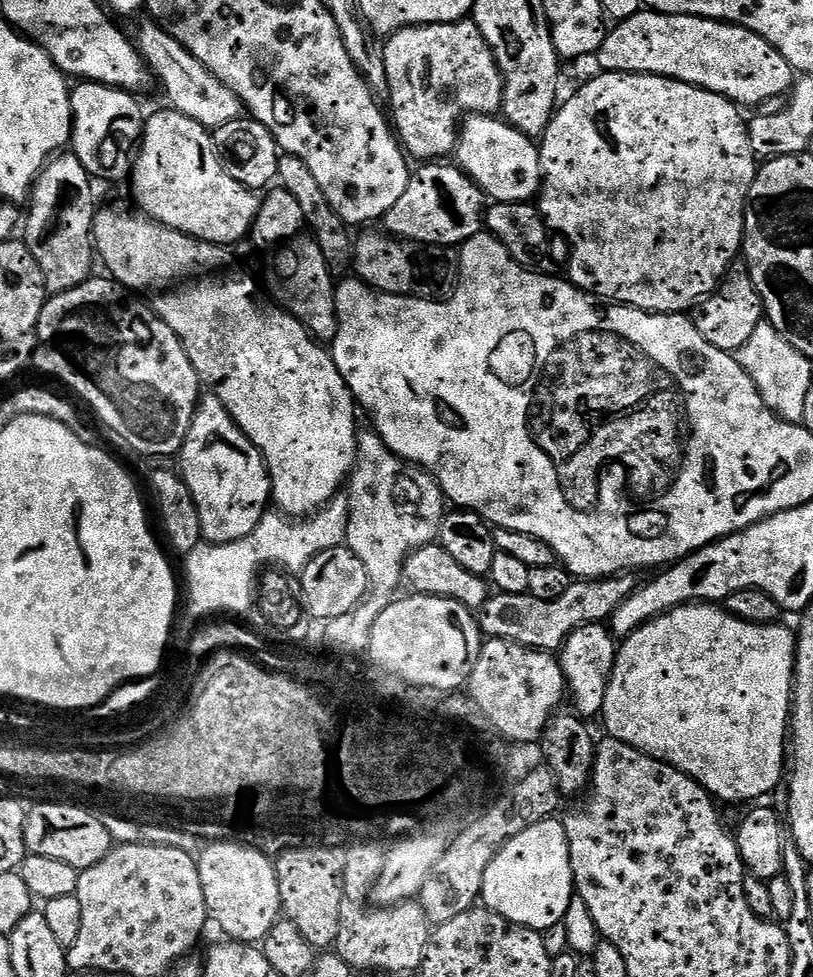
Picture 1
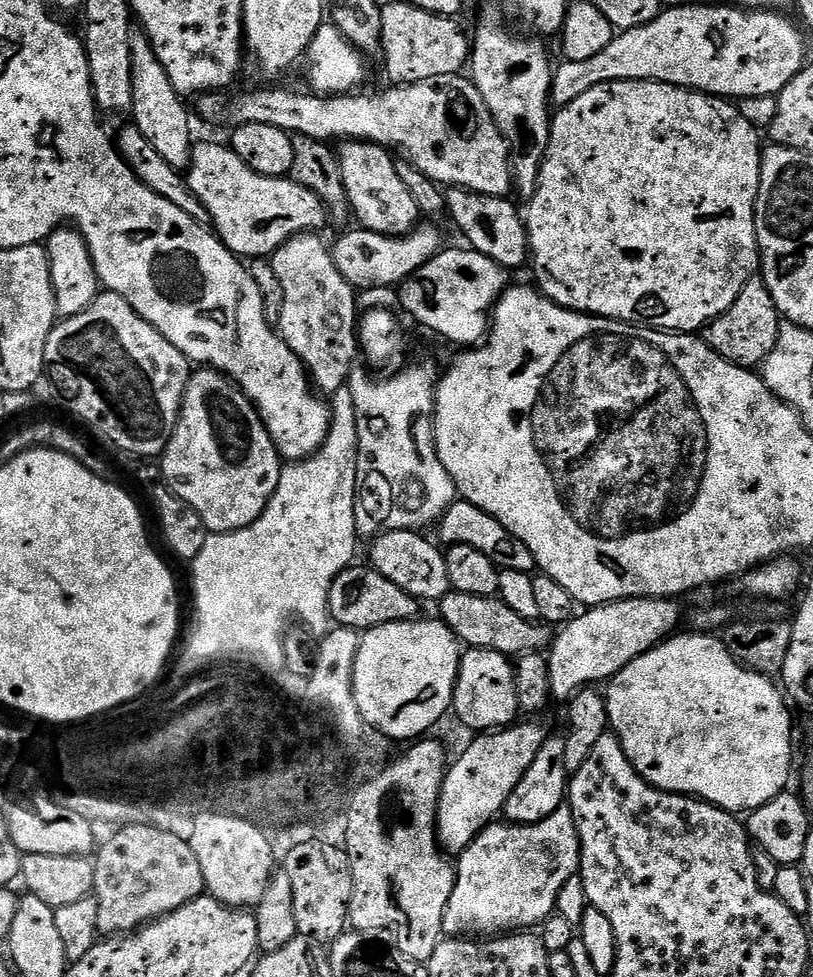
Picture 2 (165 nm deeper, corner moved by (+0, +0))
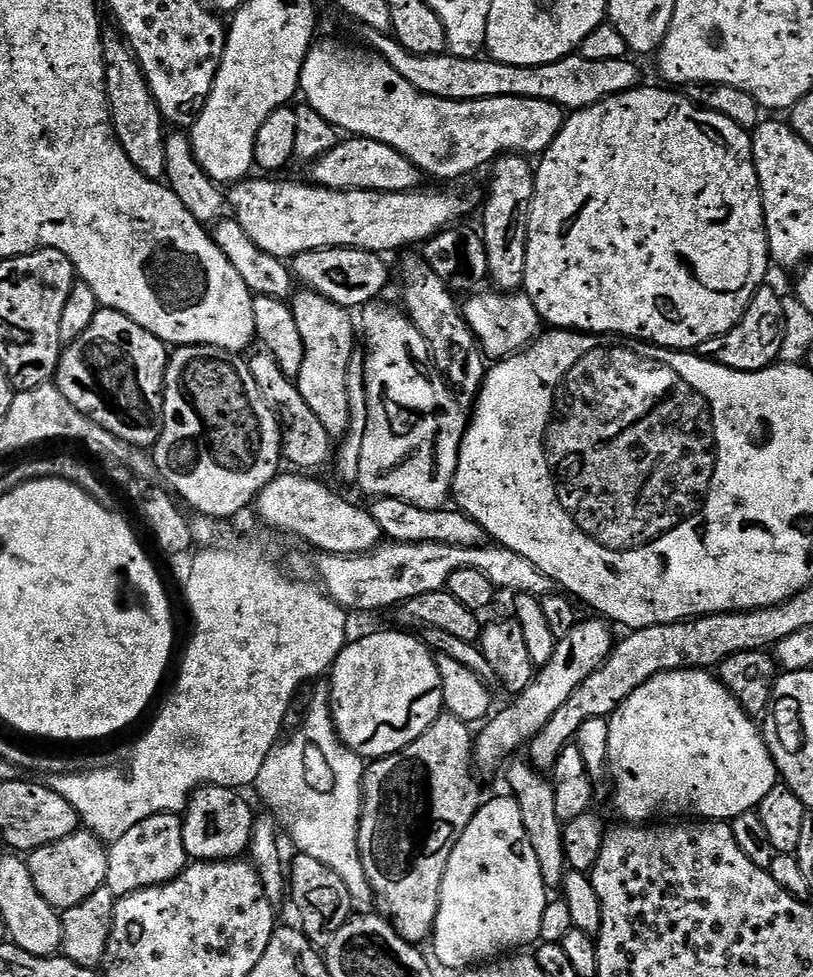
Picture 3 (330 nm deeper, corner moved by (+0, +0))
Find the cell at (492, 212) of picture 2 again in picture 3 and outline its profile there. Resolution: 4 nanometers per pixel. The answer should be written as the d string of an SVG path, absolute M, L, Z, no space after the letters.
M344 138L341 144L332 149L329 147L324 156L311 166L311 183L334 192L415 192L422 181L418 166L377 140Z

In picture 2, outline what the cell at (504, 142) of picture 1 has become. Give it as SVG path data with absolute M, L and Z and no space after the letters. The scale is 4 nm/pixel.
M457 74L455 76L439 76L438 78L426 78L422 82L414 82L413 84L401 84L399 86L388 86L385 92L380 92L377 96L356 96L360 94L345 94L343 96L329 96L327 98L319 94L307 94L303 96L300 92L291 92L288 88L260 88L257 92L244 92L241 96L236 96L227 104L220 94L204 94L195 101L196 108L200 111L200 116L210 123L216 124L225 116L232 123L232 126L241 124L257 124L258 126L278 126L278 130L296 136L309 136L315 140L323 140L325 142L347 142L350 140L363 140L370 144L378 144L382 148L389 150L397 150L409 160L411 167L415 171L426 174L433 182L448 188L465 188L467 192L477 192L478 194L486 194L487 196L507 197L513 191L512 183L512 153L508 150L508 143L504 141L504 136L498 130L498 126L494 122L494 118L490 114L490 110L486 106L486 102L482 98L482 94L478 94L476 84L467 75Z

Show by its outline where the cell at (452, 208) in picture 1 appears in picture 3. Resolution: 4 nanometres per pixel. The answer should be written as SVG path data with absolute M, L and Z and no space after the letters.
M319 248L298 254L290 264L292 275L305 289L317 292L330 302L349 310L373 303L388 284L388 268L383 255L361 248Z

